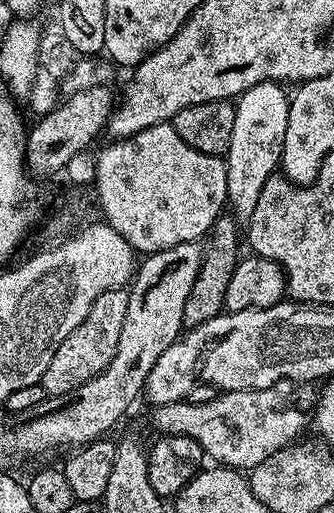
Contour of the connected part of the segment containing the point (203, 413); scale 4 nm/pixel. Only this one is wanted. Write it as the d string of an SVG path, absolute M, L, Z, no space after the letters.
M270 387L260 391L224 391L213 401L193 403L184 401L161 405L152 410L151 423L159 435L184 435L193 437L197 445L201 445L204 456L208 460L224 467L233 467L244 473L250 473L265 457L273 457L283 447L290 447L306 427L309 427L309 415L303 412L301 404L295 400L291 391L283 391L279 387Z

